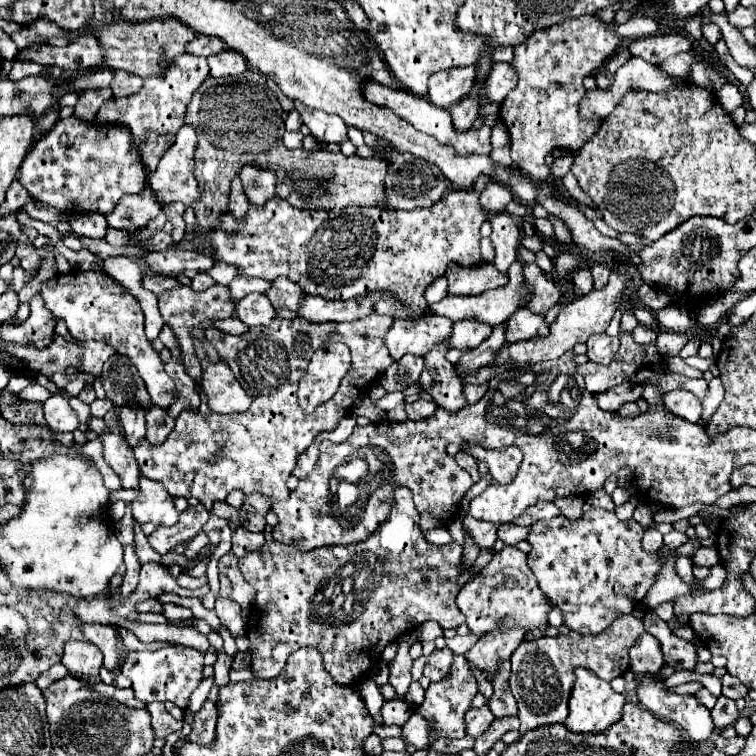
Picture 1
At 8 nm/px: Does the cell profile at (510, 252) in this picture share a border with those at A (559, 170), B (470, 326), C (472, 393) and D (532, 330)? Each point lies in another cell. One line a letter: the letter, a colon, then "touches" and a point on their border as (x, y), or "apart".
A: apart
B: apart
C: apart
D: apart

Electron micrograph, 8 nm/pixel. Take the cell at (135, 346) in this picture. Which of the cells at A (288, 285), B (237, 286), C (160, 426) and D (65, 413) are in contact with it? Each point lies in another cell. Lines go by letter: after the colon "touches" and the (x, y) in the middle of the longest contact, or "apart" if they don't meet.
A: apart
B: apart
C: touches (160, 407)
D: apart

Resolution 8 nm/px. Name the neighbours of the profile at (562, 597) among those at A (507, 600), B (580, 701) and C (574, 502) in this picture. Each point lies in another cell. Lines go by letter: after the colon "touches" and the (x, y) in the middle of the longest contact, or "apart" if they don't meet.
A: touches (537, 581)
B: apart
C: touches (570, 519)

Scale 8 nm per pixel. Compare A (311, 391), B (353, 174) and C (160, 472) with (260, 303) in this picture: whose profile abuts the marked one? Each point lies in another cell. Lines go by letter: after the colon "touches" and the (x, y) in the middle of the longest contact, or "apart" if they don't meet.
A: apart
B: apart
C: touches (264, 326)

